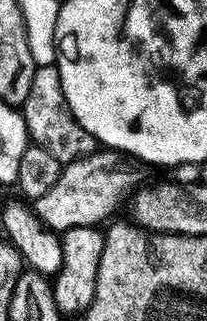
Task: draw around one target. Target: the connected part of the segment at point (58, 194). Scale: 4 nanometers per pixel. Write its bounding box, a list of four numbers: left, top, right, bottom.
[34,148,137,232]

